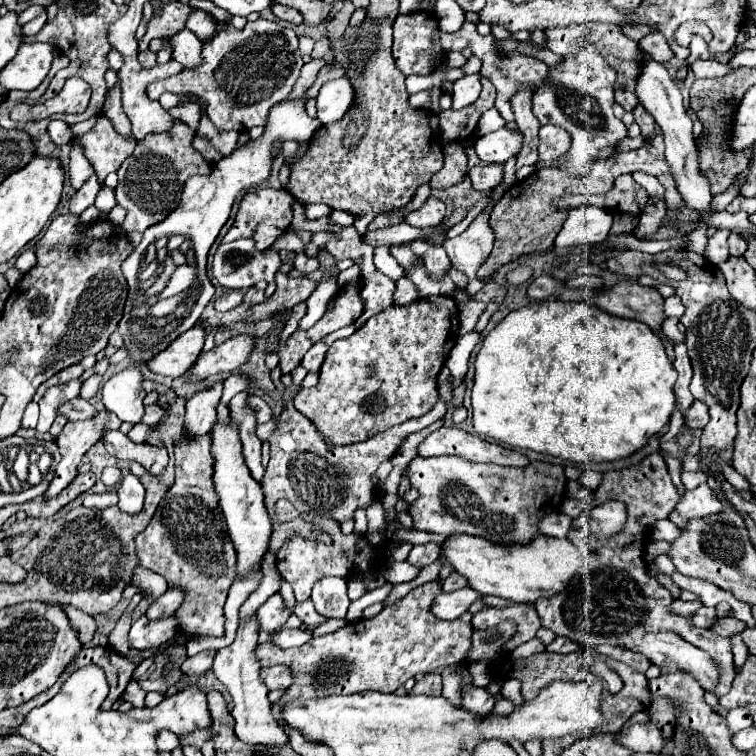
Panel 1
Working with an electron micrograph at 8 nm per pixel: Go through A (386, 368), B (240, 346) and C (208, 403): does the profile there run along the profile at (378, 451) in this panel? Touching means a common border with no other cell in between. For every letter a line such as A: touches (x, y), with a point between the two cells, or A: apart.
A: touches (359, 441)
B: apart
C: apart

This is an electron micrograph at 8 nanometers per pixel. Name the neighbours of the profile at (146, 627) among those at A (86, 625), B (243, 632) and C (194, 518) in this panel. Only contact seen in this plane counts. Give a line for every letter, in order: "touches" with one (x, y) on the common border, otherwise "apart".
A: apart
B: apart
C: touches (176, 623)

